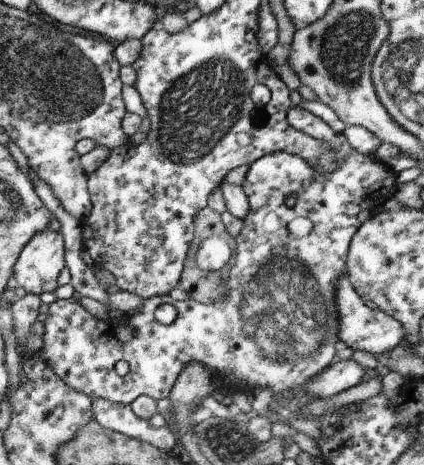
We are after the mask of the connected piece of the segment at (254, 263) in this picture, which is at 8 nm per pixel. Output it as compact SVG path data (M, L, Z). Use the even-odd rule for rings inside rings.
M291 107L286 112L286 122L288 125L296 131L302 132L306 136L314 140L320 140L320 142L326 142L328 148L334 150L336 154L336 170L328 172L328 174L318 174L314 172L314 168L310 164L306 164L300 156L296 154L289 154L288 152L277 151L271 154L266 154L261 158L258 158L255 162L249 165L248 171L240 187L242 192L246 196L248 202L248 212L244 214L242 218L242 228L235 240L234 246L234 257L229 263L228 273L224 278L226 279L226 294L224 294L224 299L216 300L216 302L210 302L210 304L198 303L192 299L176 301L172 300L168 295L152 296L151 298L144 298L142 300L142 306L138 310L134 310L132 314L128 315L125 320L120 318L118 322L114 321L114 318L108 318L106 322L102 320L97 320L96 317L90 316L84 308L78 303L77 300L54 300L48 306L48 312L46 312L46 319L44 322L44 332L42 332L42 347L40 352L42 352L41 360L54 372L54 375L66 384L70 386L70 389L76 390L76 392L82 392L86 394L89 398L102 398L114 403L129 404L132 399L137 398L139 395L148 396L152 398L154 402L167 398L167 394L170 393L174 382L178 374L182 371L182 367L186 364L190 364L192 360L194 362L200 362L204 368L207 368L208 372L212 375L213 381L217 381L218 386L216 388L223 390L226 394L236 394L245 393L249 394L257 387L266 387L272 392L272 401L269 406L270 410L273 410L277 415L278 419L292 419L300 418L302 406L310 403L314 396L292 396L292 398L286 398L284 394L288 390L300 390L300 386L310 380L312 376L316 376L318 372L324 372L324 368L328 368L330 364L336 361L336 349L338 343L338 310L336 310L336 304L334 304L334 286L336 286L336 280L342 275L346 275L346 250L348 250L348 244L350 244L350 238L352 234L358 230L360 222L356 215L364 209L368 209L372 201L377 198L386 198L394 196L397 191L397 181L396 174L394 174L383 162L380 162L377 158L372 155L364 156L358 154L356 150L353 150L346 141L346 138L342 133L333 132L318 116L310 114L306 110L300 107ZM286 196L294 196L296 202L294 206L286 206L284 204L284 198ZM160 304L170 304L174 306L176 310L176 318L174 322L164 326L160 322L153 320L152 312L160 306ZM123 360L128 364L128 372L124 376L118 376L114 369L114 363L116 361Z

